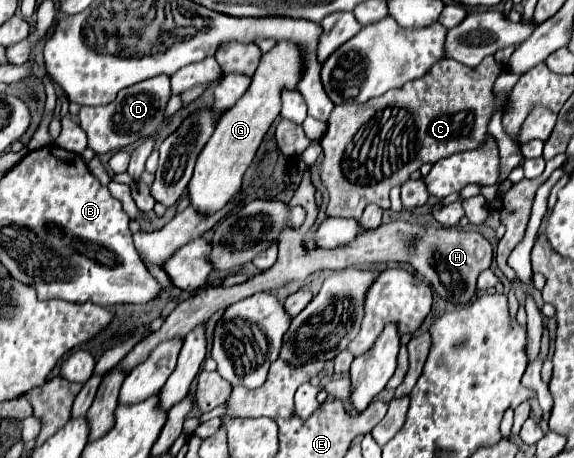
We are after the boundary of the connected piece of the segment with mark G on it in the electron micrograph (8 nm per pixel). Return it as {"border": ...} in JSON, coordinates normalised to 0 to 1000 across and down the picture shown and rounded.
{"border":[[[502,90],[484,94],[474,111],[456,120],[453,142],[439,168],[439,186],[415,216],[415,225],[387,251],[373,295],[366,299],[366,308],[359,312],[359,321],[352,325],[341,352],[338,382],[328,404],[328,434],[331,434],[331,448],[348,469],[373,469],[376,461],[390,456],[418,421],[425,378],[443,356],[443,338],[467,277],[488,247],[488,199],[495,190],[516,194],[523,155],[526,155],[526,120]]]}

